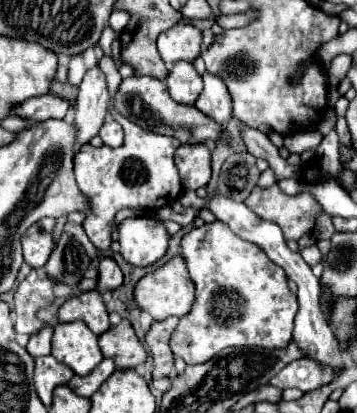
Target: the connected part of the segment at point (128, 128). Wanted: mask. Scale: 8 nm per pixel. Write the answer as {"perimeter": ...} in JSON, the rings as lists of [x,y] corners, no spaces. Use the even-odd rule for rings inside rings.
{"perimeter":[[[113,113],[113,117],[119,119],[125,131],[125,143],[117,149],[107,145],[85,145],[75,155],[77,185],[91,201],[91,213],[85,217],[83,229],[99,251],[107,251],[111,247],[115,215],[121,209],[155,209],[161,201],[171,203],[181,195],[181,179],[173,163],[173,153],[181,143],[167,135],[145,131],[117,113]]]}

